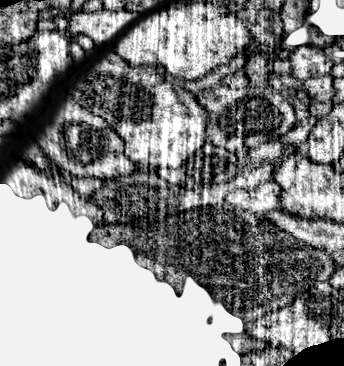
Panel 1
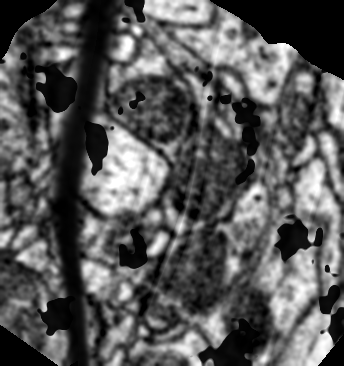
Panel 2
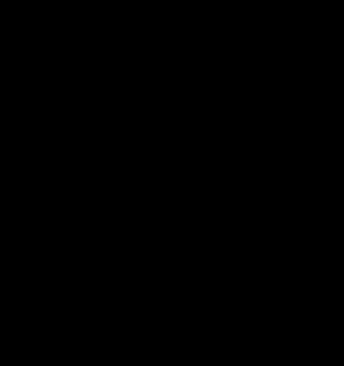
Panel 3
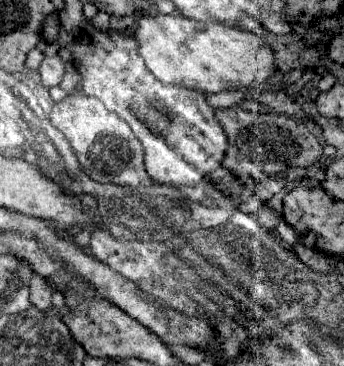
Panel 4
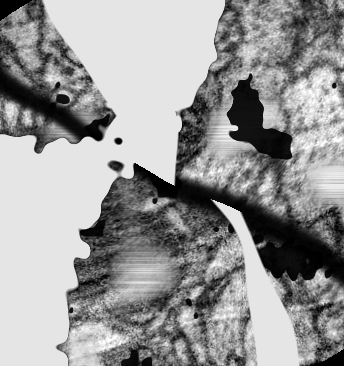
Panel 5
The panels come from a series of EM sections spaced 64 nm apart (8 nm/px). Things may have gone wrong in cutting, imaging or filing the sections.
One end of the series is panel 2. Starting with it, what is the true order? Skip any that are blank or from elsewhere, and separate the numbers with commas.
2, 5, 4, 1

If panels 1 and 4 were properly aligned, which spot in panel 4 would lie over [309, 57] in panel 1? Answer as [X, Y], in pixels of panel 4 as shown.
[340, 96]

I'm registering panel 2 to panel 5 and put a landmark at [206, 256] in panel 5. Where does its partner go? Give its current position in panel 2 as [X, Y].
[119, 279]

